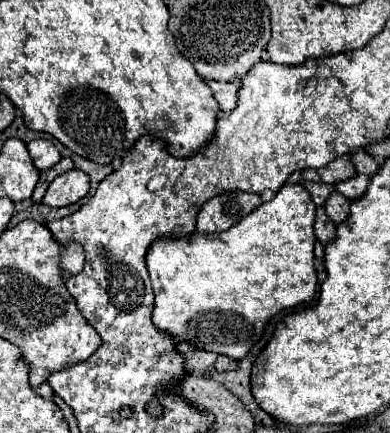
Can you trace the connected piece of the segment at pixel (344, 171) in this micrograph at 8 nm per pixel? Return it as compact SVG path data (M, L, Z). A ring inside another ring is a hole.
M344 155L344 157L338 157L334 159L332 163L328 163L326 167L320 167L320 169L304 169L302 171L302 177L306 181L316 181L316 183L340 183L344 179L352 179L356 175L356 169L354 169L354 163L350 159L350 155Z

